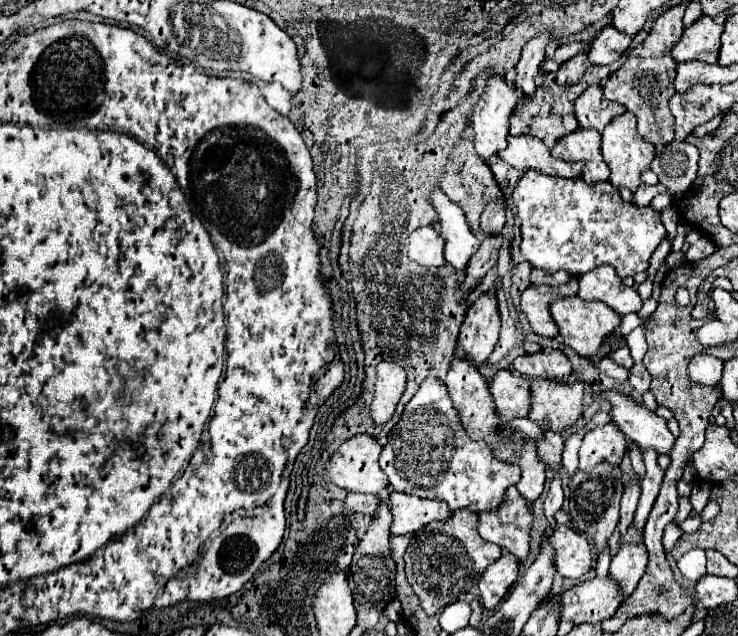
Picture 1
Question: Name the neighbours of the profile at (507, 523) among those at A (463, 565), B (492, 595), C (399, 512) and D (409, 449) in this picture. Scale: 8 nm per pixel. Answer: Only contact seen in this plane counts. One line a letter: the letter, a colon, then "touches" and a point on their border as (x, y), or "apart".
A: touches (481, 537)
B: touches (515, 556)
C: apart
D: touches (500, 502)

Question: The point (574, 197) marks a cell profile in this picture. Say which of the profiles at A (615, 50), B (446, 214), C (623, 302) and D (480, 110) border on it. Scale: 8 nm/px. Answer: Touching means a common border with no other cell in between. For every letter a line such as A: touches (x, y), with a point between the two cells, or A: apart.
A: apart
B: apart
C: touches (600, 266)
D: apart

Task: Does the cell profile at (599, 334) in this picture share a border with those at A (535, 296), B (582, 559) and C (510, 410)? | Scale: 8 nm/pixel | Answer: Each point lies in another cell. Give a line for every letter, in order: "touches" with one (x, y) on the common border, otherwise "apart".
A: touches (550, 312)
B: apart
C: apart

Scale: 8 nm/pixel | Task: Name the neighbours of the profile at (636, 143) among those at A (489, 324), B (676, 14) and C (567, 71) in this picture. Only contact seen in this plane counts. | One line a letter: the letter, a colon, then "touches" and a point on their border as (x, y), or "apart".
A: apart
B: touches (638, 130)
C: apart

